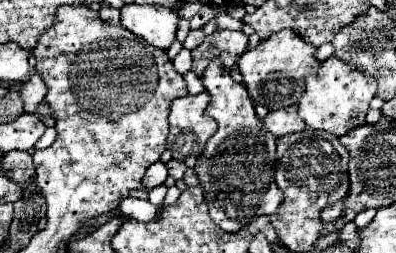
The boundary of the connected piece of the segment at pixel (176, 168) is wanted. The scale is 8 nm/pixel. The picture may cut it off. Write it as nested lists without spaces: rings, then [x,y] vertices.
[[[168,160],[168,162],[166,162],[166,168],[168,168],[168,174],[170,174],[172,178],[176,178],[176,180],[178,180],[178,178],[184,178],[184,172],[188,170],[186,164],[182,164],[180,160]]]

